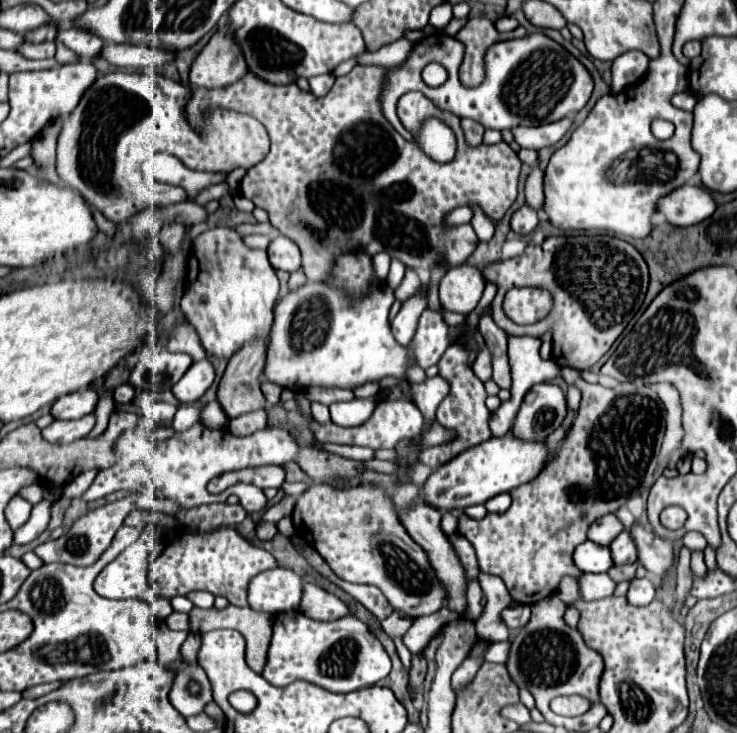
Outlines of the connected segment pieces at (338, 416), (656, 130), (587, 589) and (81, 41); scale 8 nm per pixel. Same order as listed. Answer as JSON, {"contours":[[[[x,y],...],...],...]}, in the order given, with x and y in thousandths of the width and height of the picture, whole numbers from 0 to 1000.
{"contours":[[[[480,544],[469,550],[448,553],[450,576],[464,583],[483,583],[497,576],[510,555],[510,544]]],[[[887,162],[885,165],[885,181],[893,190],[906,190],[915,181],[915,171],[909,165],[901,165],[901,162]]],[[[790,782],[784,790],[787,798],[787,812],[795,820],[806,820],[806,817],[817,817],[817,814],[828,814],[836,795],[825,787],[825,782]]],[[[79,42],[76,53],[87,59],[95,70],[100,70],[106,78],[114,80],[128,80],[138,70],[138,53],[130,48],[117,48],[117,42]]]]}

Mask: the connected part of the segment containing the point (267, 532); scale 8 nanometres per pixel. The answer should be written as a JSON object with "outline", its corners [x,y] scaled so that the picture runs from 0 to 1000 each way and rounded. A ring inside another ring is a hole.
{"outline":[[[355,714],[347,719],[347,730],[353,738],[366,738],[374,730],[374,716],[372,714]]]}

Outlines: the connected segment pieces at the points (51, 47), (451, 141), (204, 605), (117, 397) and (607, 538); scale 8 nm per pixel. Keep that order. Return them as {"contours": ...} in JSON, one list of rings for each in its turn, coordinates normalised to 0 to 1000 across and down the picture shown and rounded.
{"contours":[[[[30,56],[30,61],[22,67],[30,78],[35,80],[65,80],[73,78],[76,72],[76,61],[73,56],[60,56],[60,59],[41,59],[41,56]]],[[[581,162],[573,171],[567,195],[578,206],[578,211],[583,211],[594,222],[608,222],[616,217],[619,209],[616,181],[594,162]]],[[[261,806],[255,817],[263,823],[263,828],[271,828],[271,831],[285,831],[290,825],[290,812],[285,812],[282,806]]],[[[163,525],[155,531],[155,547],[157,550],[176,550],[185,542],[185,533],[179,525]]],[[[828,700],[828,703],[820,703],[817,708],[811,708],[811,711],[806,711],[806,714],[801,716],[801,722],[798,722],[798,735],[806,738],[806,741],[811,741],[811,744],[828,744],[830,735],[833,735],[841,724],[847,724],[847,716],[839,711],[836,703]]]]}

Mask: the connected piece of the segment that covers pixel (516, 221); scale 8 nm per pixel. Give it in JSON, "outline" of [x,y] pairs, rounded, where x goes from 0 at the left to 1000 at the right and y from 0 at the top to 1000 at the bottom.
{"outline":[[[716,280],[706,282],[703,288],[697,288],[697,293],[695,293],[695,299],[692,299],[692,310],[695,310],[695,315],[703,318],[703,321],[716,321],[716,318],[722,318],[727,307],[730,307],[730,293],[727,293],[727,288],[725,288],[722,282],[716,282]]]}

